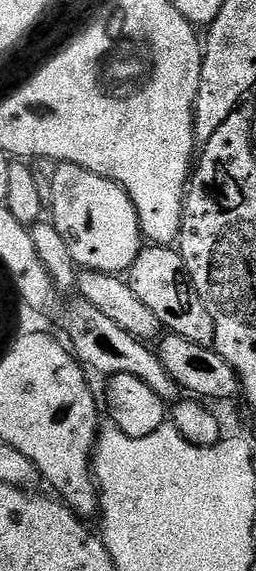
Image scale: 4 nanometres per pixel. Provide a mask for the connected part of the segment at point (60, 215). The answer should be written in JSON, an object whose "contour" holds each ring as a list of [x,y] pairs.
{"contour":[[[61,162],[52,179],[50,220],[64,239],[77,267],[104,274],[124,274],[144,248],[139,216],[131,198],[114,181]]]}

